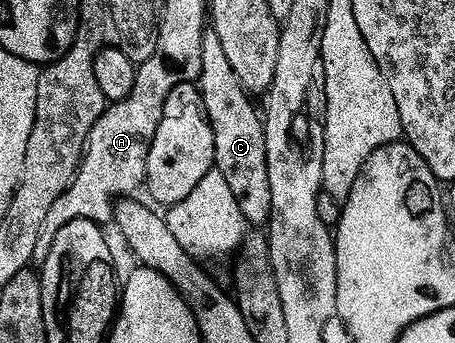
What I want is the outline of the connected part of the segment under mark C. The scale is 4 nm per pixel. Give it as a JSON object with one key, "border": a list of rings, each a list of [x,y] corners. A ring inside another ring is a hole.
{"border":[[[209,27],[202,30],[200,39],[200,75],[197,87],[202,95],[202,110],[212,127],[214,168],[224,175],[228,188],[240,207],[242,220],[250,227],[262,227],[270,219],[271,195],[268,192],[268,163],[264,155],[264,131],[259,110],[254,110],[251,94],[242,88],[232,63],[224,55],[216,31]]]}

